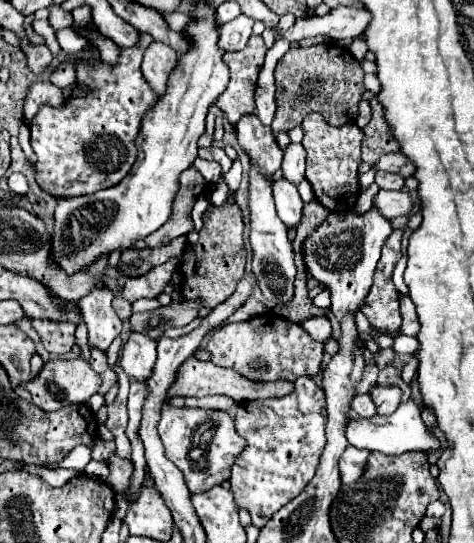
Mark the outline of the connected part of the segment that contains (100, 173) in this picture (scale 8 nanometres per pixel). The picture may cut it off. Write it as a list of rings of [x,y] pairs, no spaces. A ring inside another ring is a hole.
[[[140,36],[138,48],[122,48],[120,64],[114,68],[96,64],[78,64],[78,82],[88,84],[92,92],[86,98],[66,100],[62,108],[42,106],[36,114],[30,144],[38,156],[36,182],[52,196],[82,196],[102,188],[116,186],[132,168],[138,156],[136,138],[142,130],[142,118],[158,102],[158,94],[146,84],[140,74],[142,46],[148,46],[152,36]],[[108,68],[110,72],[102,70]]]

